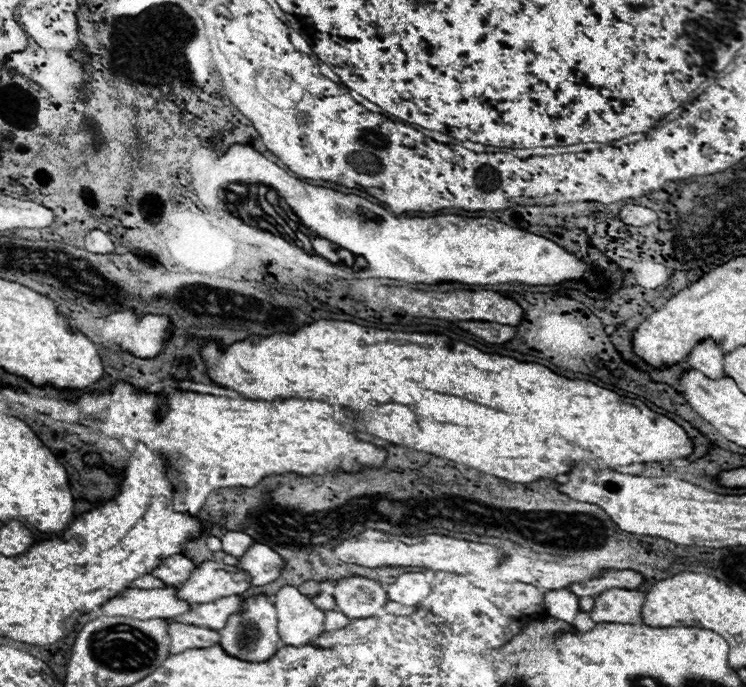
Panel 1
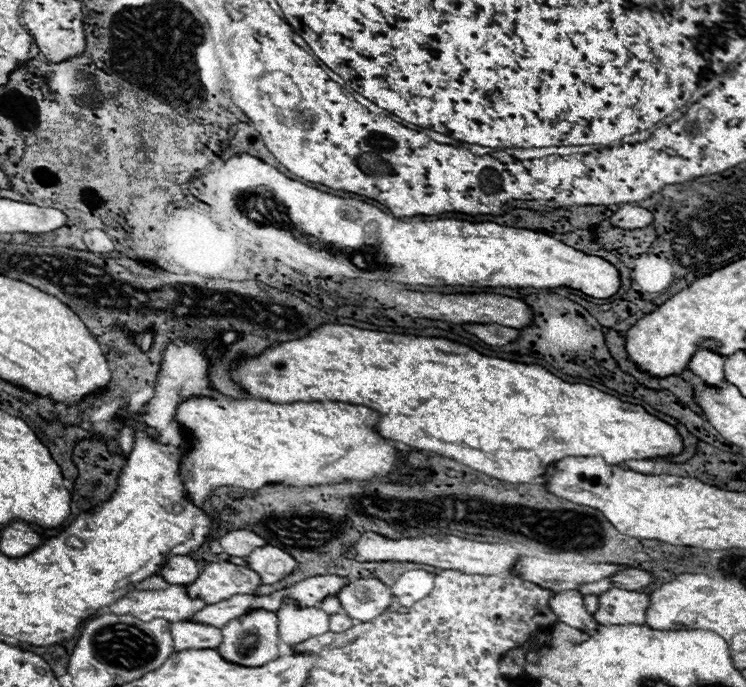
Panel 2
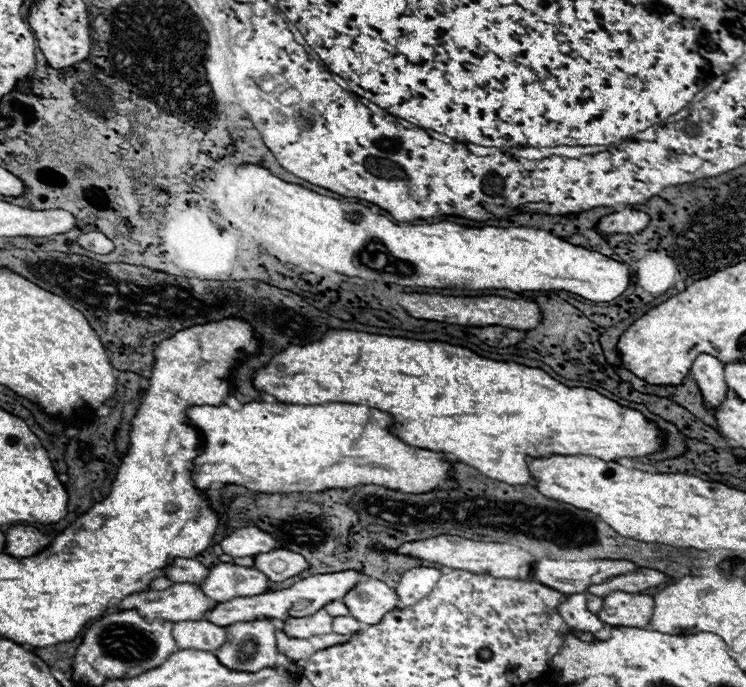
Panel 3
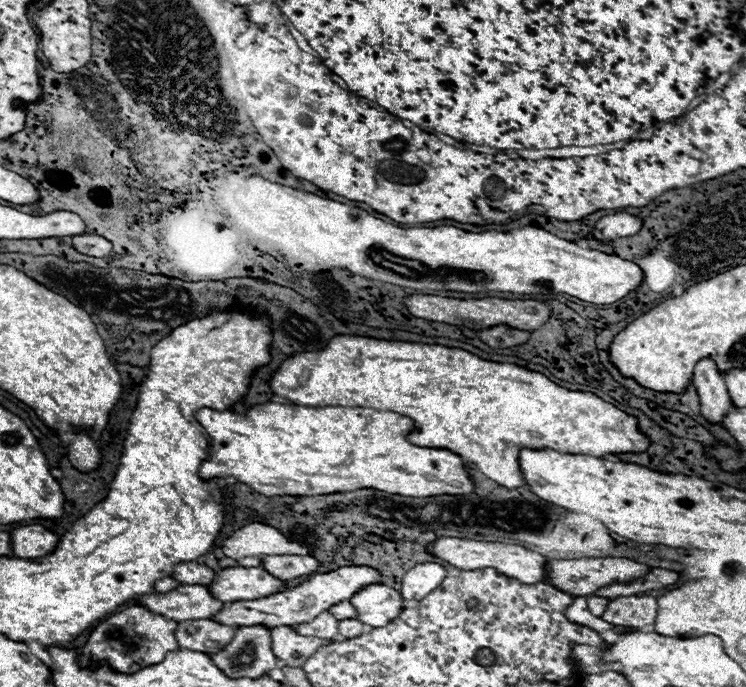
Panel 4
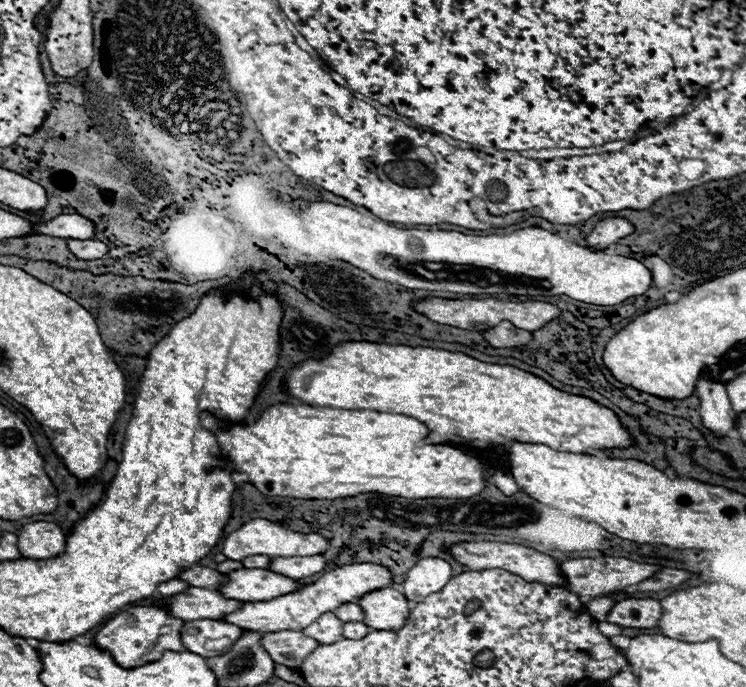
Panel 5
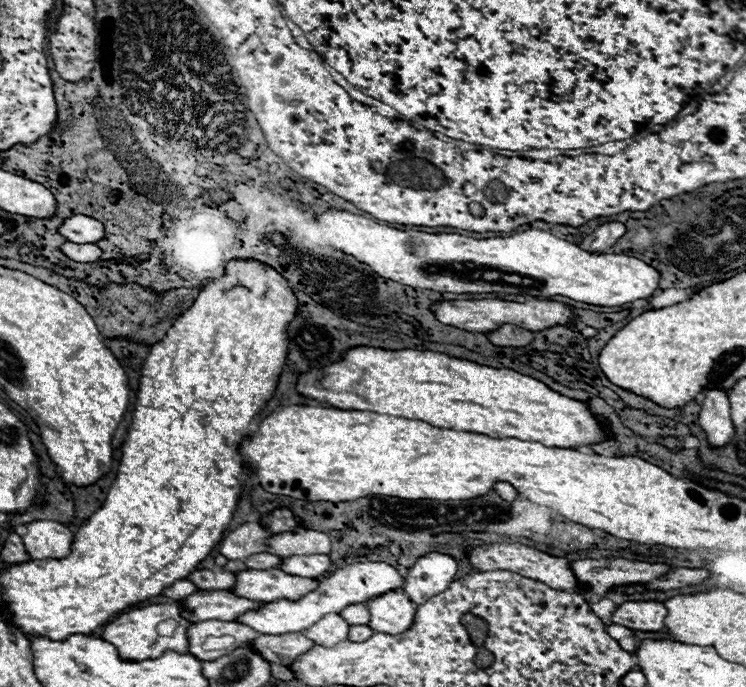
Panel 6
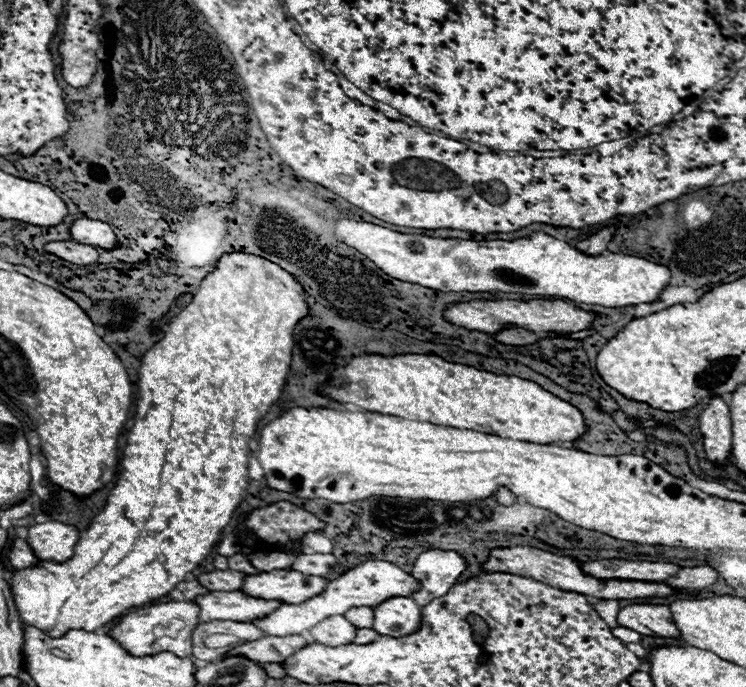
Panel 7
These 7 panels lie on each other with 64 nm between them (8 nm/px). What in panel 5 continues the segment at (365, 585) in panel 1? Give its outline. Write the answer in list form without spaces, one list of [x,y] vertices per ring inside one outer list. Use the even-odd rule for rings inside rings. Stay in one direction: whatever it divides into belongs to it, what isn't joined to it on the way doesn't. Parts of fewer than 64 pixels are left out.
[[[380,588],[358,600],[364,612],[364,624],[372,630],[398,630],[410,612],[408,600],[394,588]]]

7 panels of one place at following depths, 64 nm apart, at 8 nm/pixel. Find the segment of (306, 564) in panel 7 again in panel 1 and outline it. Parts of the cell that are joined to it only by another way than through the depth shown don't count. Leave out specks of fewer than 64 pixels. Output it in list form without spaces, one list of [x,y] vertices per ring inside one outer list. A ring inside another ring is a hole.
[[[252,544],[240,558],[238,568],[252,576],[252,586],[274,582],[284,568],[284,560],[264,544]]]

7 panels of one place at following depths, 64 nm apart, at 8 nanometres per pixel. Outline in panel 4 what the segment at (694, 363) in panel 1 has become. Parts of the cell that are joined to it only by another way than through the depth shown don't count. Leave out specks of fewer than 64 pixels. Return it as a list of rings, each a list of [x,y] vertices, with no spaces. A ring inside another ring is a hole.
[[[702,358],[694,366],[692,384],[700,396],[700,412],[710,422],[720,424],[724,414],[730,410],[730,396],[724,384],[724,376],[716,368],[716,362],[710,358]]]

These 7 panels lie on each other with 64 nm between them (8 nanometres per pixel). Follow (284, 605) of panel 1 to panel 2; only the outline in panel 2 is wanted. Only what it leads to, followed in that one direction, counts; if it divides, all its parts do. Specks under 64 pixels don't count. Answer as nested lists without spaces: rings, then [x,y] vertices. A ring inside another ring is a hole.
[[[284,598],[278,610],[278,632],[280,640],[288,646],[300,644],[312,636],[328,632],[328,614],[320,608],[300,608],[298,602]]]

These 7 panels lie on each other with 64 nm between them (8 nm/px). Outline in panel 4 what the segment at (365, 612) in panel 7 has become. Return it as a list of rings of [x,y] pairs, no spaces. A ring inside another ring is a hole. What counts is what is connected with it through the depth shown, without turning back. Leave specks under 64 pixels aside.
[[[340,602],[340,604],[332,606],[328,612],[330,612],[334,618],[338,618],[338,620],[344,620],[344,618],[356,618],[356,612],[354,612],[354,608],[350,606],[350,602]]]

